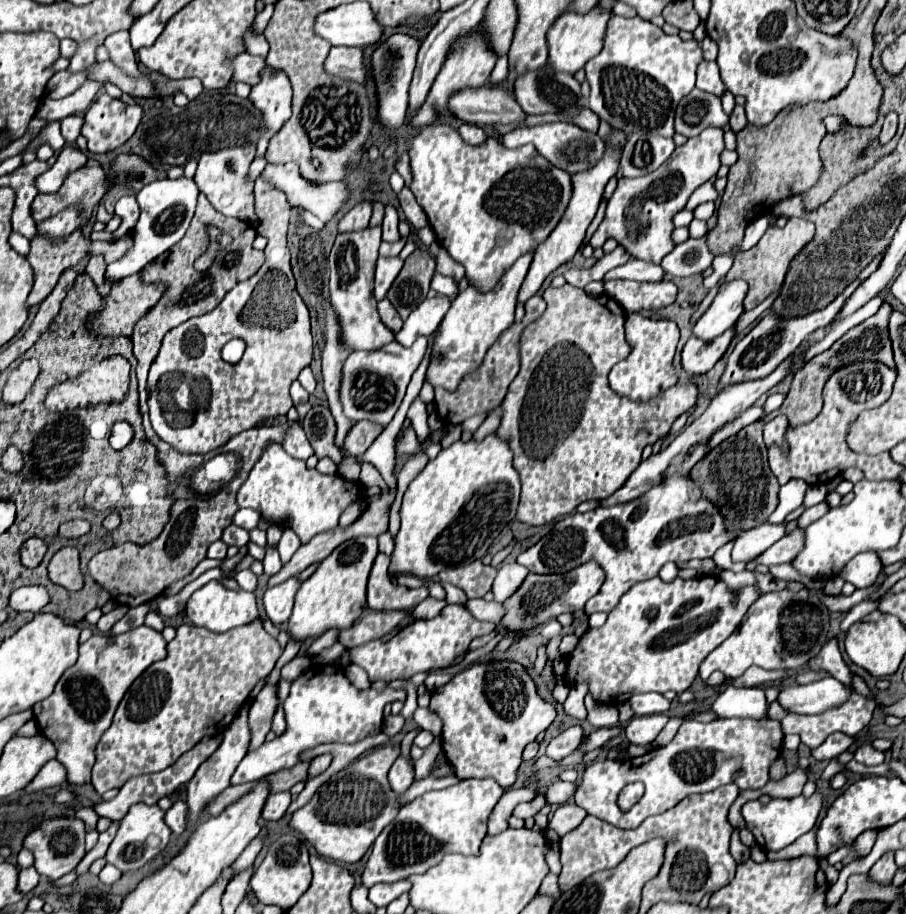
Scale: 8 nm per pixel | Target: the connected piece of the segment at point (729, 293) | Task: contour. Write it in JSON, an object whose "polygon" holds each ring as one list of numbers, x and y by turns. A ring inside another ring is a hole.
{"polygon":[[732,280,720,286,710,308,698,318,694,326,694,336,710,342,728,330,744,312,742,300,746,296,748,284,744,280]]}

